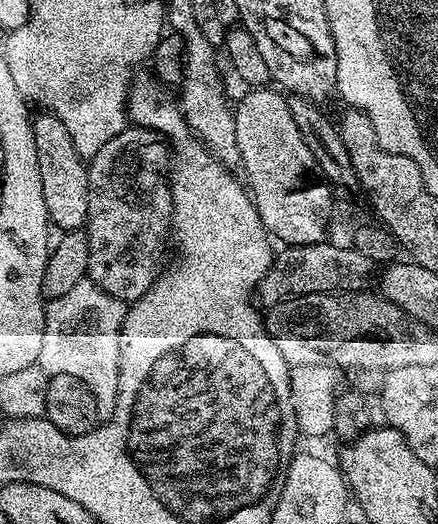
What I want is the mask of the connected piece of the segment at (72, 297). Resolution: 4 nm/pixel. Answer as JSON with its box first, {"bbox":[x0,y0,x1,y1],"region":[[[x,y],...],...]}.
{"bbox":[38,280,127,416],"region":[[[90,280],[80,282],[67,294],[54,297],[45,311],[43,347],[38,364],[49,376],[68,374],[83,382],[96,400],[98,415],[112,416],[121,378],[121,329],[127,306],[94,286]]]}

